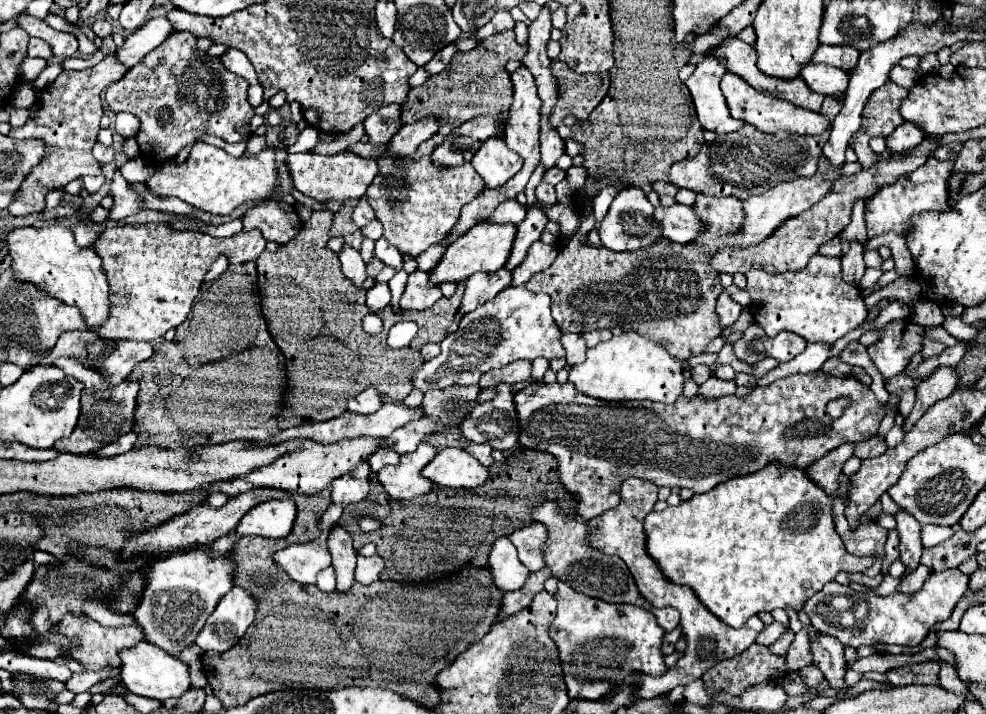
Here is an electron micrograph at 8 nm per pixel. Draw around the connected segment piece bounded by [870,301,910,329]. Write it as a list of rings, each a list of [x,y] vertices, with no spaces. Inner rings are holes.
[[[893,301],[885,308],[881,309],[877,318],[870,322],[871,329],[878,329],[894,319],[904,319],[909,317],[910,308],[907,304]]]

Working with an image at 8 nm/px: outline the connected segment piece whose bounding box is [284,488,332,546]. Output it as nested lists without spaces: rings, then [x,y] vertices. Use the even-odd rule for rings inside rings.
[[[324,488],[322,492],[314,496],[304,496],[296,494],[293,497],[296,502],[297,514],[296,522],[292,532],[284,538],[288,540],[288,546],[292,542],[306,542],[318,536],[318,520],[322,518],[322,514],[326,512],[326,508],[330,506],[330,488]]]

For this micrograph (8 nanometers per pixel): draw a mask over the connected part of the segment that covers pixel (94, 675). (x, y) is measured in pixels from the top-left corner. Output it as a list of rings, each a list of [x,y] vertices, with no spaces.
[[[110,668],[100,670],[100,672],[90,672],[90,670],[86,670],[86,672],[74,672],[74,674],[64,682],[64,686],[66,686],[70,692],[74,692],[74,694],[88,692],[96,682],[100,682],[102,678],[106,678],[108,672],[110,672]]]

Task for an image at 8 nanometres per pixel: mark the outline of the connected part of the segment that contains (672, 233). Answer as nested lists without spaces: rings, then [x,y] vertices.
[[[674,204],[670,208],[656,208],[654,218],[662,224],[662,232],[668,240],[676,240],[680,244],[688,244],[694,242],[698,238],[698,232],[702,232],[702,228],[706,228],[706,224],[702,224],[702,220],[698,220],[698,216],[692,212],[692,208],[684,206],[684,204]]]

